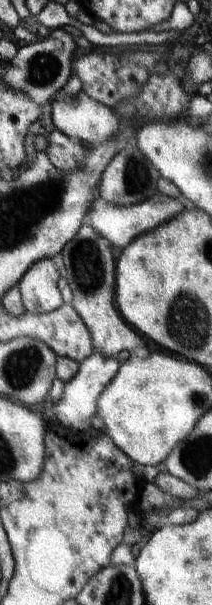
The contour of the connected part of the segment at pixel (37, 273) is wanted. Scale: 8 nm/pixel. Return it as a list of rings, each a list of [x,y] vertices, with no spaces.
[[[51,257],[34,262],[17,284],[26,310],[41,314],[63,306],[65,302],[57,287],[59,278],[59,271]]]

